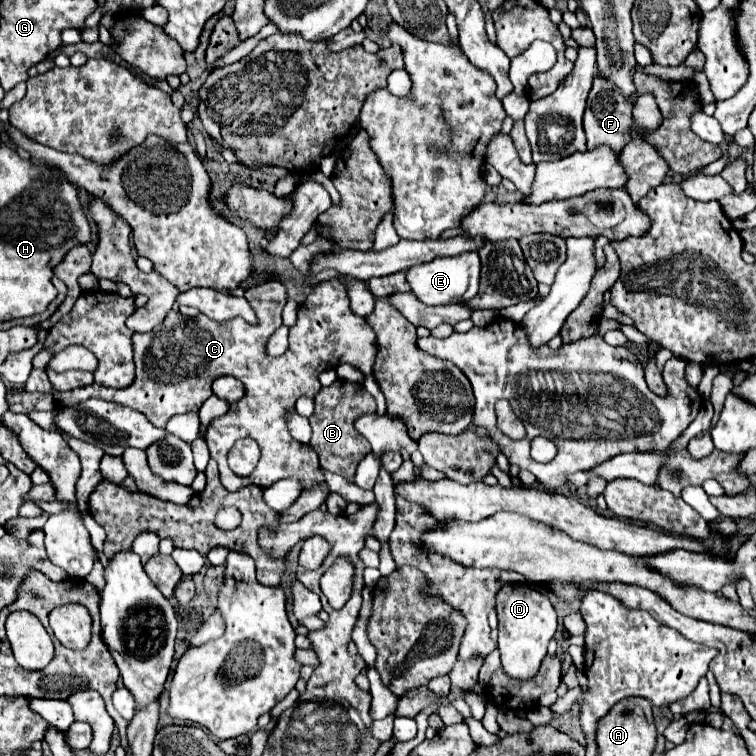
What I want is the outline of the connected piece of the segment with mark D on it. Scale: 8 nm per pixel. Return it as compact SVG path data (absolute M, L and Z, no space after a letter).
M504 586L496 596L498 612L498 650L502 658L502 670L512 680L532 680L544 656L548 654L548 642L556 632L556 612L544 592L522 588L522 586Z

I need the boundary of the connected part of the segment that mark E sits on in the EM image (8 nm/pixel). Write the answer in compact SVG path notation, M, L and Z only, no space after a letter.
M462 252L456 256L438 256L430 262L416 264L408 268L406 274L412 292L428 306L442 306L442 304L456 304L464 302L466 292L470 290L476 294L478 290L478 278L480 278L480 258L476 252Z

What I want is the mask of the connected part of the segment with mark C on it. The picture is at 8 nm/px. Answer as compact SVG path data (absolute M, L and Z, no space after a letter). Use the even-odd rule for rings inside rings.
M326 280L320 282L300 306L298 322L290 328L288 350L282 356L270 356L266 352L266 342L282 326L282 308L286 300L284 286L280 282L264 282L248 288L244 296L256 312L256 324L248 324L244 318L216 322L204 314L198 314L196 318L184 318L172 310L154 330L132 336L136 364L136 378L132 386L114 390L100 384L90 384L88 388L56 392L54 402L58 406L76 406L88 398L102 398L106 402L116 402L120 406L138 410L154 426L164 428L166 420L176 414L186 414L192 410L198 412L202 402L210 396L212 382L218 376L230 374L244 384L246 394L242 400L230 404L224 416L214 418L206 434L206 444L210 448L210 456L218 462L224 488L232 492L250 484L268 488L284 476L300 476L304 488L324 482L324 476L318 470L318 456L314 448L306 448L306 444L298 444L290 436L288 412L294 410L294 404L300 396L316 398L320 392L320 372L326 368L336 368L340 360L344 360L344 354L348 364L358 368L364 376L370 376L376 356L374 332L364 318L350 310L346 286L340 280ZM246 436L256 438L262 458L250 476L240 478L228 468L226 456L234 442Z

